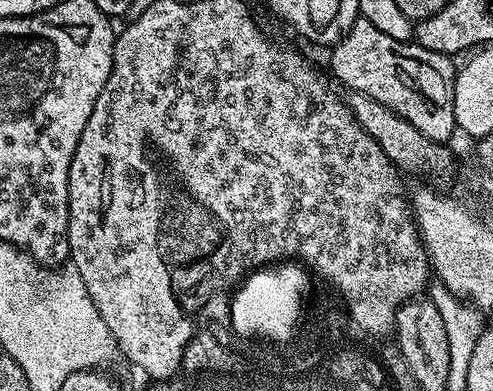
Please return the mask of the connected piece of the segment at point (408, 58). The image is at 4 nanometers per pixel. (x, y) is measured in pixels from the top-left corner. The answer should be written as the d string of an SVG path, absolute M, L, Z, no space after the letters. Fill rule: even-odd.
M360 19L353 24L351 31L347 31L343 40L332 46L330 53L333 53L329 57L329 65L334 73L332 76L337 76L346 85L346 90L367 95L375 99L375 103L383 103L383 107L407 119L411 127L423 131L423 135L427 135L427 139L432 141L448 142L448 137L455 133L455 85L458 70L453 67L454 58L427 51L416 43L391 39L391 35L383 35L383 31Z

